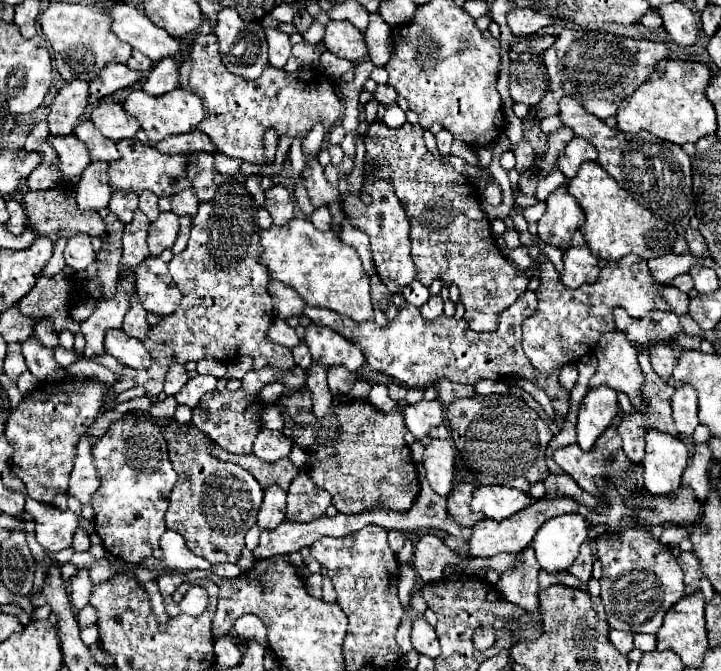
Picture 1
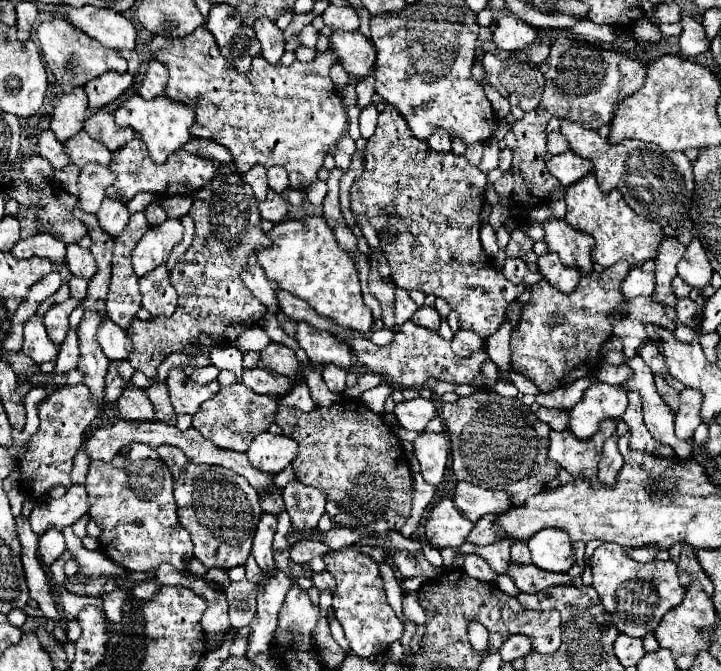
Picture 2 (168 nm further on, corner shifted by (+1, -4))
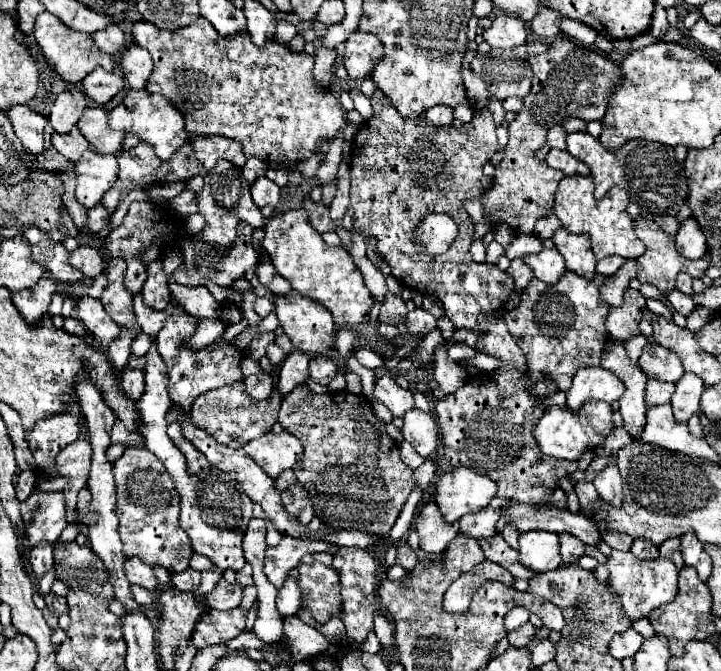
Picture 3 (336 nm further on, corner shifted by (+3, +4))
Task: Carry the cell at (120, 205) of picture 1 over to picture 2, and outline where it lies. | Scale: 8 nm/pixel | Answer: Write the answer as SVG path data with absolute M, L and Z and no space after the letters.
M105 199L99 213L97 213L97 217L99 217L99 225L103 227L103 231L117 237L127 227L129 211L127 211L127 205L123 201Z

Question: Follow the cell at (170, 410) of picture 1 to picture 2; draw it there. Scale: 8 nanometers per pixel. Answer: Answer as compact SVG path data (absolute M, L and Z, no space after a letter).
M129 385L123 391L123 395L117 399L117 407L123 419L131 419L131 421L155 421L157 419L153 403L147 399L145 391L133 385Z

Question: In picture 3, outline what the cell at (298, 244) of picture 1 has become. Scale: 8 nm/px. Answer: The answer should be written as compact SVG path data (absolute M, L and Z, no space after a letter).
M303 209L275 213L265 223L265 237L261 241L261 247L269 255L277 273L285 277L295 291L321 303L333 315L335 325L357 325L373 307L373 297L365 287L363 275L353 263L351 255L343 247L327 245L321 235L309 225L307 213Z

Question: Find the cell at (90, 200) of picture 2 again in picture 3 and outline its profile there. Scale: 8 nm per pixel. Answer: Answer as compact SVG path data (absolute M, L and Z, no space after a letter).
M85 151L75 163L75 175L75 197L83 207L91 209L93 205L101 203L103 193L109 191L117 181L117 159L115 155Z

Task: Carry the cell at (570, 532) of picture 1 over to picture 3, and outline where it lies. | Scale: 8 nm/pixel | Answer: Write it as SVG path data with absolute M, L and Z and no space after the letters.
M527 531L519 535L519 561L523 567L545 573L561 565L559 535L551 531Z

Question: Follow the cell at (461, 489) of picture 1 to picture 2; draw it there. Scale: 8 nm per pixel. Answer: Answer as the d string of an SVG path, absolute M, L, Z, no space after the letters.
M443 497L433 509L425 523L427 541L437 547L461 547L467 533L473 529L473 523L467 521L459 509L455 509L453 497Z

